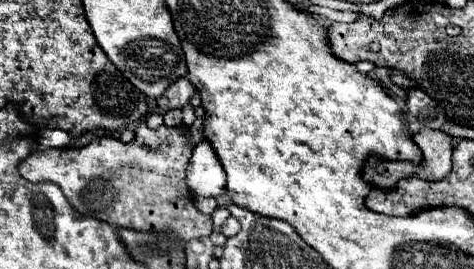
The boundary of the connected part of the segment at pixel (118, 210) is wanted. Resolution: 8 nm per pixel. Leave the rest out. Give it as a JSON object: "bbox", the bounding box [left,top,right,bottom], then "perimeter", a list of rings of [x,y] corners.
{"bbox":[19,123,213,241],"perimeter":[[[141,123],[135,131],[135,141],[131,143],[121,143],[119,139],[103,135],[81,149],[35,149],[19,163],[19,173],[29,183],[57,183],[69,205],[81,215],[95,217],[117,227],[133,227],[135,231],[171,229],[177,237],[189,241],[195,237],[209,237],[213,231],[211,217],[193,205],[193,195],[185,185],[185,167],[191,159],[191,151],[193,147],[189,147],[187,135],[181,133],[181,127],[161,125],[157,129],[149,129],[145,123]]]}

